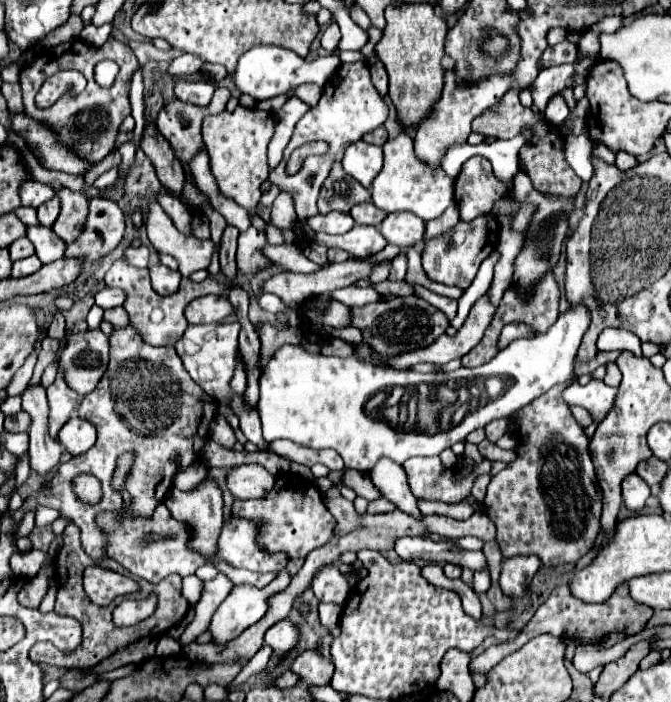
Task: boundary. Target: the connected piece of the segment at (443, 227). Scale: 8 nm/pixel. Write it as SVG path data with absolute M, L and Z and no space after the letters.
M450 205L450 209L446 209L446 213L444 213L442 217L438 217L438 219L434 219L434 221L428 221L428 223L426 223L424 239L422 239L422 243L418 243L418 245L416 245L416 249L418 249L418 251L422 251L422 247L424 247L424 243L426 243L426 241L436 239L436 237L440 237L440 235L448 233L448 231L450 231L458 221L460 221L460 217L458 217L458 209L454 209L454 205Z

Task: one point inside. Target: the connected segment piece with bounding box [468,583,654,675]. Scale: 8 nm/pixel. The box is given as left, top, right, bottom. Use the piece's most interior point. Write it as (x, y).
(562, 615)

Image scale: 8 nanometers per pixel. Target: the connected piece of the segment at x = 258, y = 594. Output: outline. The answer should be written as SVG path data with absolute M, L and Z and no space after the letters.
M283 569L278 577L263 589L256 589L250 585L236 585L230 591L230 595L220 603L218 611L214 613L208 625L212 643L226 645L232 639L236 639L244 629L260 621L266 613L266 597L283 591L290 581L291 576Z

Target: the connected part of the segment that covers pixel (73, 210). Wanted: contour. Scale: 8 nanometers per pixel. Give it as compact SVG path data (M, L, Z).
M64 185L58 187L58 193L60 197L60 203L62 203L62 209L60 209L60 215L56 219L56 223L52 225L52 231L64 241L64 243L72 243L84 221L86 221L86 205L88 205L88 197L84 191L72 191Z

